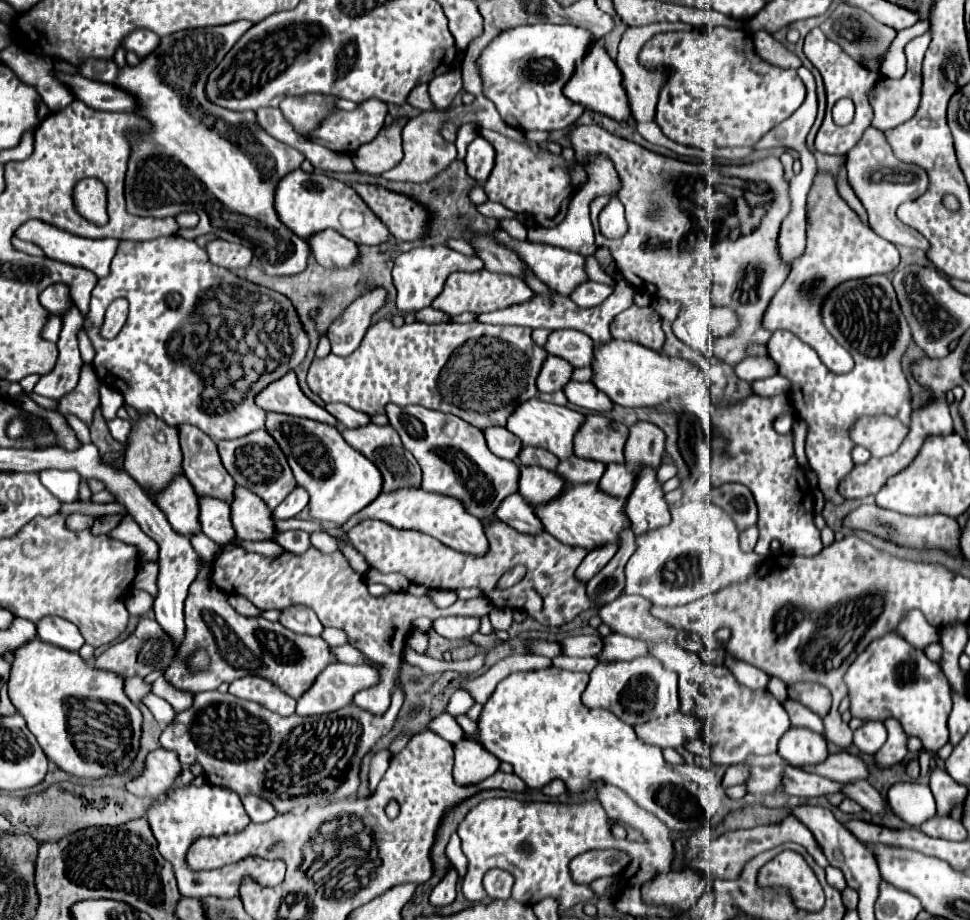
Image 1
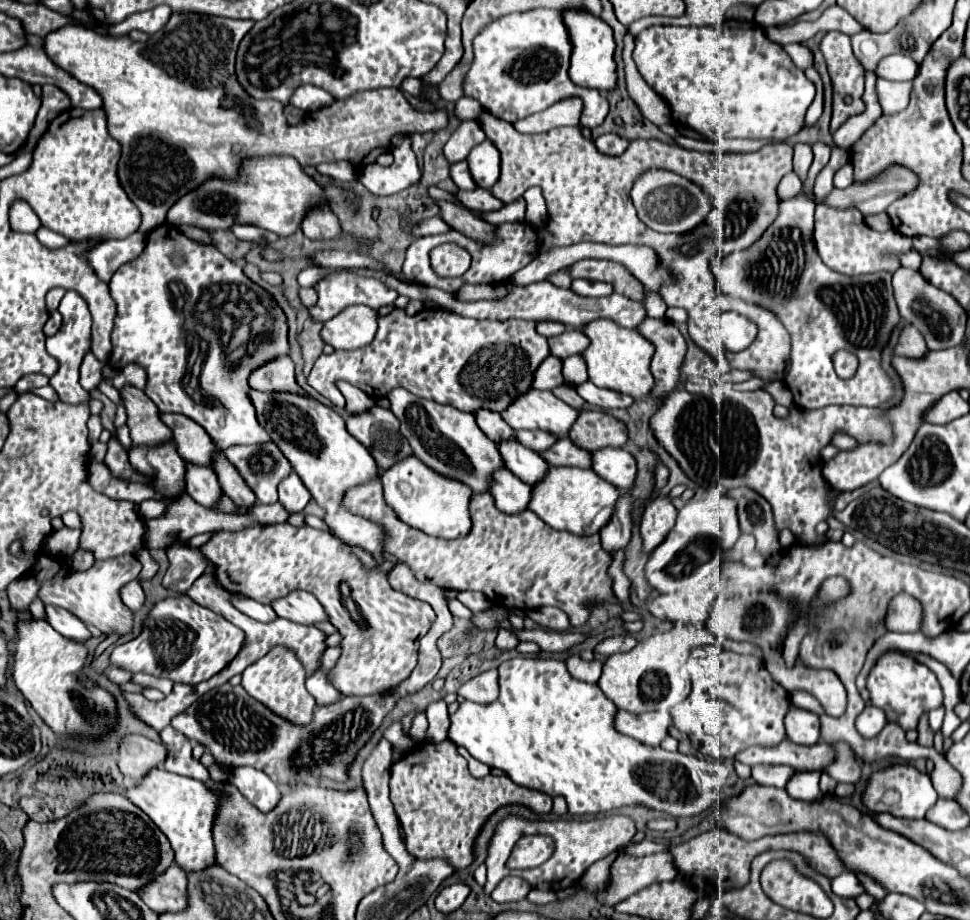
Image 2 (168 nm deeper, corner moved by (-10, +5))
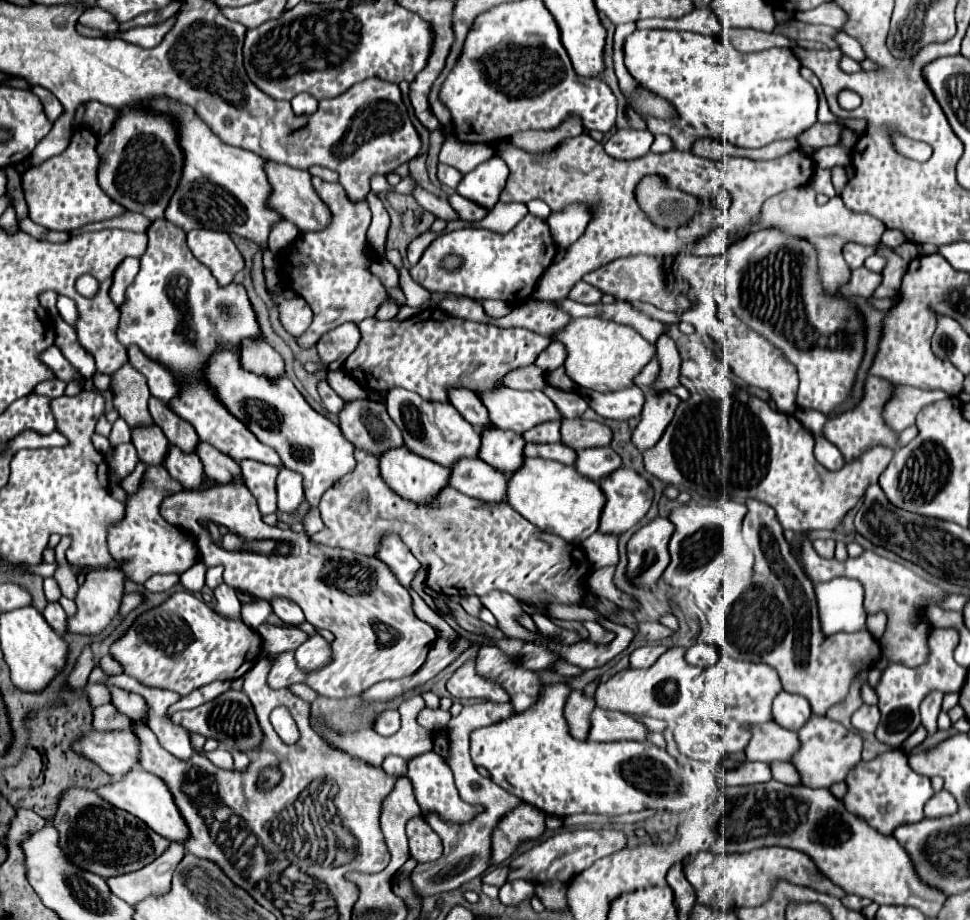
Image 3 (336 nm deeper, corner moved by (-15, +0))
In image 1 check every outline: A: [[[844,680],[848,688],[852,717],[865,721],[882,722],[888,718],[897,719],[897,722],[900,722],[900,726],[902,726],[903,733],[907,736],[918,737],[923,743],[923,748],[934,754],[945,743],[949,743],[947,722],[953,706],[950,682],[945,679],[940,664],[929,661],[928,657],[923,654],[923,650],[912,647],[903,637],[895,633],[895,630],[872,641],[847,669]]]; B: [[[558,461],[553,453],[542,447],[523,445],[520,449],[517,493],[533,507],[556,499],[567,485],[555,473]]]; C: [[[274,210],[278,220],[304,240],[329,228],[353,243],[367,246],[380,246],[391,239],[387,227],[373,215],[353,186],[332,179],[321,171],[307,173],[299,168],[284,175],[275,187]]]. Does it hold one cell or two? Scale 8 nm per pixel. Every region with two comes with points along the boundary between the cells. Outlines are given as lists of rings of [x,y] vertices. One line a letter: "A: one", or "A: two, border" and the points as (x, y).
A: one
B: two, border (519, 464), (541, 465), (554, 472)
C: one

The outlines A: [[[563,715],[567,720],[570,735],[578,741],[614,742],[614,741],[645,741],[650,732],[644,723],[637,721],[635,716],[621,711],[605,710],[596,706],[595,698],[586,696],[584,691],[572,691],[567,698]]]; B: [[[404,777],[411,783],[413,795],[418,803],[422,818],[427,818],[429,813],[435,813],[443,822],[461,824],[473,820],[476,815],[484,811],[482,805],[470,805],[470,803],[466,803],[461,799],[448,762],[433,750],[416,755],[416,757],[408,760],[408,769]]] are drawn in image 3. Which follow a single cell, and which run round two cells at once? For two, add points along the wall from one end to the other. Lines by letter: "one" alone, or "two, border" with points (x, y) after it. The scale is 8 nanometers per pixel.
A: two, border (595, 705), (589, 714), (587, 739)
B: one

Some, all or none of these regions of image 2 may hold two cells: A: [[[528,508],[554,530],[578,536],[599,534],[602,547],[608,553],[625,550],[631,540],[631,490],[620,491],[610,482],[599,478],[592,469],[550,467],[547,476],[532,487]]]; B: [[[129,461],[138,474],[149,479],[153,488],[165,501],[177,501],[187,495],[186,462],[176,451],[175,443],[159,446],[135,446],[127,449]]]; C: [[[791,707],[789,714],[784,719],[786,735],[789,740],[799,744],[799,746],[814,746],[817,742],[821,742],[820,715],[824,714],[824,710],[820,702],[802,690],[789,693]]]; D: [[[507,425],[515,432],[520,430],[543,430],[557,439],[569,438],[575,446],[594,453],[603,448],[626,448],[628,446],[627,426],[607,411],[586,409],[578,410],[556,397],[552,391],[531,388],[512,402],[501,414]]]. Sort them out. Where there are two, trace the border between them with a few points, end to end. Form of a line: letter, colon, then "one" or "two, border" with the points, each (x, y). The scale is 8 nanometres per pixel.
A: two, border (622, 491), (621, 496), (614, 504), (611, 518), (599, 533)
B: one
C: two, border (791, 705), (807, 709), (818, 717)
D: two, border (581, 410), (569, 428), (567, 437)

